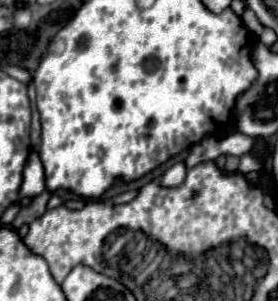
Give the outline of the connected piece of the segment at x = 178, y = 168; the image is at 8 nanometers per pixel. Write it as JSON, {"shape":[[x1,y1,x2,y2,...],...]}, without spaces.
{"shape":[[175,163,173,167,169,167,161,177,161,185,165,185,165,187,175,187,175,185,179,185,179,183,183,183,183,179,185,179,185,173,187,173,187,167,185,167,185,163]]}

